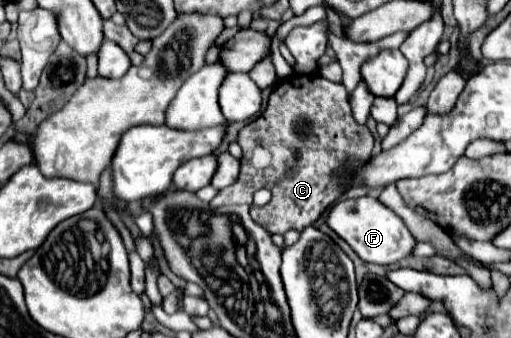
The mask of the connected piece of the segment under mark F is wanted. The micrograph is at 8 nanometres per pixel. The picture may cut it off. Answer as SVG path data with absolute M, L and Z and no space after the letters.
M370 195L336 201L328 211L326 223L336 235L340 235L354 249L354 253L362 261L368 261L368 263L378 263L378 265L396 263L408 257L416 243L416 239L412 237L404 221L392 209L388 209L386 205L382 205L378 199Z

